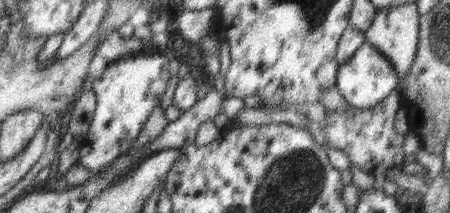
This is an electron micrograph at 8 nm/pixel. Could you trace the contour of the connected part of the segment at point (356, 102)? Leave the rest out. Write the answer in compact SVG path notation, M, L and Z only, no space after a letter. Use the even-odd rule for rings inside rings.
M365 41L347 62L339 65L335 87L351 107L369 109L379 104L397 85L398 76L391 61Z

